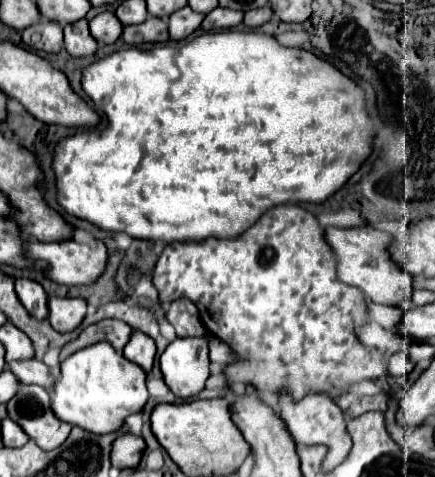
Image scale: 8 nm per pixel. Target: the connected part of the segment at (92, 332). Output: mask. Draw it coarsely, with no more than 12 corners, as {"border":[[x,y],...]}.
{"border":[[121,320],[87,326],[61,350],[61,360],[95,342],[121,352],[133,328]]}

